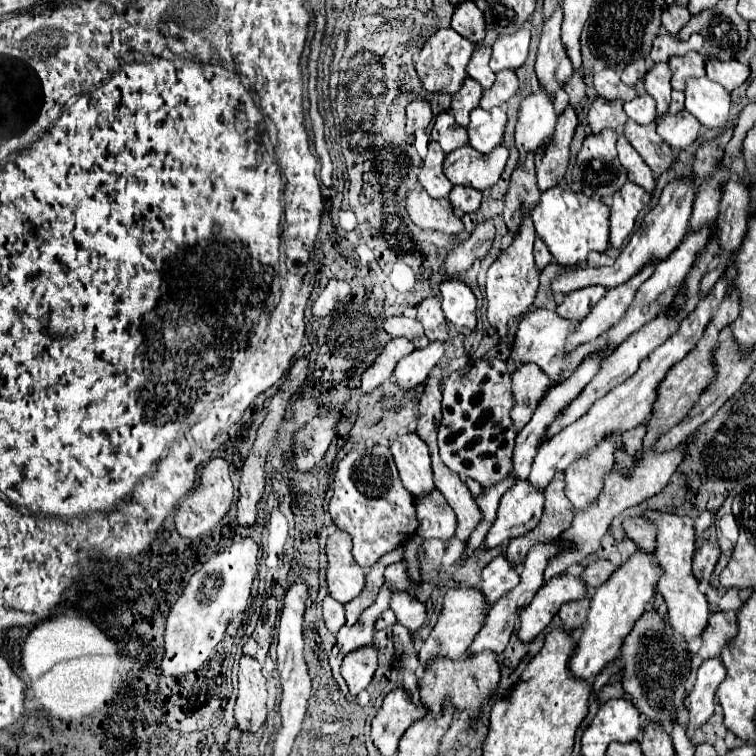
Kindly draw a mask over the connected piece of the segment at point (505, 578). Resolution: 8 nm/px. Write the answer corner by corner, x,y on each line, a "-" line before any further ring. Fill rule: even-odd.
505,555
495,557
485,569
483,569
483,585
479,587
487,599
489,605
493,605
503,593
511,591
519,581
517,569
509,563

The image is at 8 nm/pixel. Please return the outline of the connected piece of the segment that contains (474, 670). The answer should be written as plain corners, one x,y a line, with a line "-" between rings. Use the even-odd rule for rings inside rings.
473,653
473,657
463,657
461,661
449,661
449,657
439,657
437,661
433,661
433,665
425,667
417,685
419,685
421,701
431,711
431,715
437,715
443,699
449,697
451,703
455,707
461,707
469,717
479,717
483,705
497,689
499,677
501,673
495,653

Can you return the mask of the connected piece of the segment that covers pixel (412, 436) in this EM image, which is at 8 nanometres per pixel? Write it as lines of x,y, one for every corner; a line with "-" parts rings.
407,433
391,439
389,449
393,453
401,483
405,489
409,489
409,493
421,495
435,489
429,449
417,433

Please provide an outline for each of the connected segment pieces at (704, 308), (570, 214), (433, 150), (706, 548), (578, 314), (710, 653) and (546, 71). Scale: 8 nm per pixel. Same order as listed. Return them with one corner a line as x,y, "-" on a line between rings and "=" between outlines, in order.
707,295
705,299
699,301
699,305
695,307
695,311
681,321
679,331
669,337
661,347
657,347
647,359
641,361
639,371
635,375
631,375
627,381
623,381
621,385
617,385
611,393
607,393
603,399
599,399
585,417
577,419
573,425
565,427
561,433
557,433
553,439
545,441
531,465
531,473
527,477
529,485
533,485
535,489
545,489
549,485
549,481
555,477
555,473
563,473
577,457
583,457
589,449
593,449
597,445
597,441
601,441
601,437
607,437
613,431
627,431
633,429
637,425
641,425
643,421
649,419
649,413
653,411
653,401
657,395
657,385
665,379
667,371
681,361
693,347
695,343
701,339
709,317
711,317
711,303
713,303
713,295
=
555,185
541,193
541,201
531,211
531,219
537,237
543,239
555,261
563,267
577,267
579,263
587,261
591,251
605,251
609,247
609,207
593,197
579,195
571,203
571,197
563,197
563,187
=
431,141
427,157
423,159
423,165
419,171
419,181
433,199
447,197
451,187
453,187
451,181
443,175
443,169
441,169
443,159
445,159
443,149
437,145
437,141
=
697,541
697,551
693,557
693,575
699,581
709,581
715,563
719,559
719,545
711,541
=
593,285
593,287
585,287
585,289
579,289
579,291
567,293
563,303
557,307
557,313
559,313
559,317
577,323
577,321
581,321
589,315
591,307
601,297
605,297
605,293
607,293
607,289
601,287
601,285
=
717,611
709,617
709,625
703,633
703,645
699,655
703,659
719,657
723,645
737,635
737,611
=
559,5
553,17
543,21
537,63
535,63
537,79
551,97
555,97
559,83
565,83
573,73
573,65
565,53
565,45
561,45
561,17
563,13

